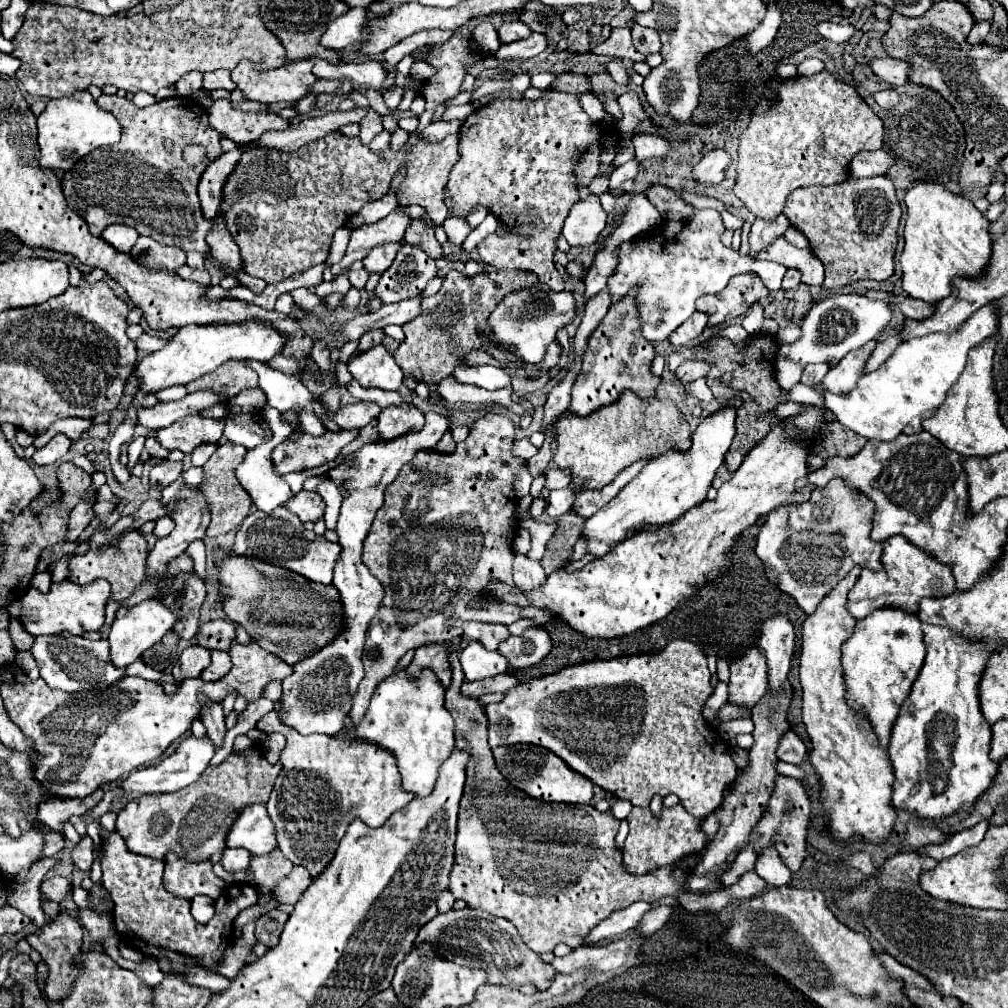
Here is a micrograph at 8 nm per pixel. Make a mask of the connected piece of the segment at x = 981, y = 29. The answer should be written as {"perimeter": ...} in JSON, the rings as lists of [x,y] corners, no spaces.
{"perimeter":[[[984,20],[977,23],[971,30],[967,40],[970,44],[975,45],[985,41],[986,36],[989,33],[992,20]]]}

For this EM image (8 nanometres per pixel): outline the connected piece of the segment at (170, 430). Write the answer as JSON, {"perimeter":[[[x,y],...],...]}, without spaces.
{"perimeter":[[[188,415],[188,419],[178,419],[176,423],[158,429],[156,439],[166,449],[180,449],[182,453],[192,453],[202,443],[216,443],[222,437],[224,419],[204,419],[200,415]]]}

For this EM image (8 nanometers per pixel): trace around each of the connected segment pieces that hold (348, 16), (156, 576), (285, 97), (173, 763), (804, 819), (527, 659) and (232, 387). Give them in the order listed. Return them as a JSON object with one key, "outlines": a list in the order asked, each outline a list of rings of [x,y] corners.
{"outlines":[[[[362,7],[348,9],[344,15],[328,23],[326,31],[320,37],[320,45],[334,51],[358,45],[362,41],[364,25],[366,25],[366,9]]],[[[180,487],[180,495],[176,495],[176,499],[172,499],[168,505],[168,517],[176,523],[174,531],[164,537],[164,539],[158,539],[156,541],[156,547],[150,551],[148,555],[148,577],[146,577],[146,583],[140,585],[140,589],[134,591],[134,595],[130,599],[124,601],[124,605],[136,605],[140,601],[146,601],[146,599],[152,599],[156,595],[156,589],[160,585],[160,579],[164,579],[164,567],[168,565],[168,561],[172,561],[176,555],[184,553],[186,547],[192,543],[192,541],[198,541],[198,539],[204,539],[204,525],[208,527],[210,523],[210,509],[208,509],[208,503],[206,503],[206,497],[200,493],[200,491],[194,491],[190,487]]],[[[242,61],[232,71],[232,81],[236,83],[236,89],[242,91],[244,99],[258,101],[258,103],[280,103],[280,101],[298,101],[306,95],[306,91],[312,87],[316,77],[312,75],[312,61],[290,61],[278,69],[268,71],[254,71],[248,61]]],[[[188,737],[186,741],[180,743],[180,747],[176,749],[176,753],[164,761],[160,761],[158,765],[154,767],[148,767],[148,769],[138,769],[134,771],[126,781],[122,781],[122,785],[110,793],[104,795],[102,803],[98,807],[94,807],[88,815],[82,817],[82,821],[88,825],[92,819],[98,819],[102,817],[108,809],[110,809],[110,803],[114,797],[118,795],[130,795],[130,793],[144,793],[144,795],[152,795],[152,793],[174,793],[174,791],[180,791],[184,789],[186,785],[190,783],[196,783],[198,777],[204,773],[204,769],[208,767],[210,759],[214,755],[214,747],[212,747],[212,741],[210,739],[196,739],[196,737]]],[[[778,775],[774,779],[774,791],[770,795],[770,801],[768,801],[768,807],[760,819],[760,823],[754,827],[752,831],[752,837],[736,851],[728,857],[728,863],[732,865],[734,857],[746,847],[746,845],[754,845],[754,851],[760,853],[762,849],[766,847],[774,847],[778,851],[778,855],[782,857],[782,863],[790,869],[790,871],[798,871],[804,857],[806,857],[806,827],[808,827],[808,815],[810,815],[810,801],[806,797],[806,791],[802,787],[802,783],[794,777],[784,777],[784,775]]],[[[530,627],[520,637],[508,637],[500,643],[498,651],[506,657],[510,667],[522,669],[538,665],[550,653],[552,641],[544,629]]],[[[228,361],[222,367],[188,383],[185,387],[187,394],[199,390],[224,391],[224,395],[232,399],[244,389],[256,389],[258,375],[250,367],[246,367],[244,361]]]]}

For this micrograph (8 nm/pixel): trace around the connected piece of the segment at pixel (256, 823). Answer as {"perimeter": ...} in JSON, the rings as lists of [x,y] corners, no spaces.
{"perimeter":[[[264,805],[244,807],[226,835],[226,847],[242,847],[252,855],[266,855],[276,843],[276,831]]]}

